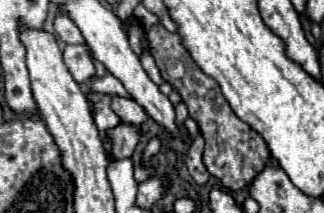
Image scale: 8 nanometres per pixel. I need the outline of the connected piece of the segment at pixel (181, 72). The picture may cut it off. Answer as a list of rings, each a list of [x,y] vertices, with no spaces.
[[[160,23],[148,29],[148,41],[150,41],[150,53],[160,69],[160,75],[164,81],[168,81],[182,97],[182,101],[188,107],[188,115],[198,123],[200,133],[204,137],[204,165],[212,177],[218,179],[222,189],[226,191],[238,191],[246,187],[266,165],[270,165],[272,155],[262,139],[260,133],[256,133],[248,123],[236,117],[236,113],[230,109],[228,101],[224,99],[218,83],[210,79],[190,55],[186,55],[186,49],[182,47],[182,41],[176,33],[166,31]]]

